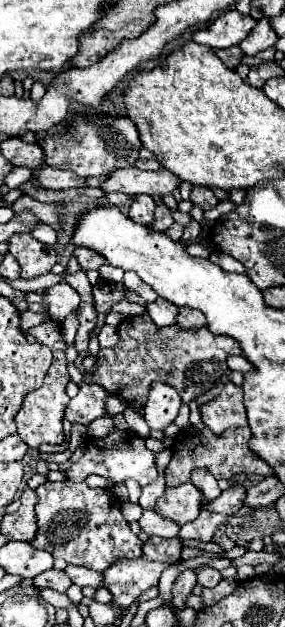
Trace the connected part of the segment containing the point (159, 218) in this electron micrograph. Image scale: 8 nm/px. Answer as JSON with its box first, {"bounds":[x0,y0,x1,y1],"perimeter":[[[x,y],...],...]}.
{"bounds":[149,204,175,232],"perimeter":[[[157,204],[157,208],[155,208],[155,220],[153,220],[153,224],[149,224],[149,226],[165,232],[173,222],[175,222],[175,220],[173,220],[173,216],[171,216],[169,206],[167,206],[167,204]]]}

